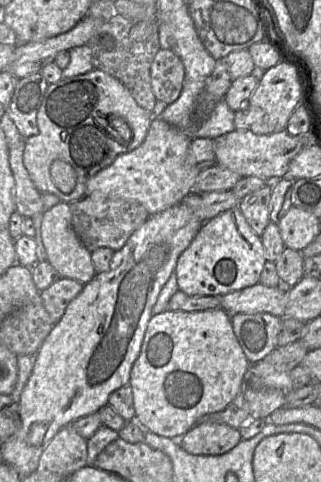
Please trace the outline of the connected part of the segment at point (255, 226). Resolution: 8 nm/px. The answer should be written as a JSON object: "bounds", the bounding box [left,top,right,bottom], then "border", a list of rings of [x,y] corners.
{"bounds":[238,183,272,236],"border":[[[266,183],[260,189],[243,197],[238,204],[238,208],[246,221],[258,236],[262,235],[265,227],[270,222],[271,195],[272,184]]]}

